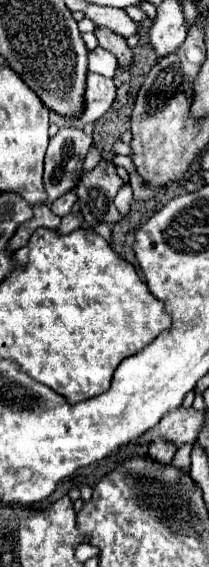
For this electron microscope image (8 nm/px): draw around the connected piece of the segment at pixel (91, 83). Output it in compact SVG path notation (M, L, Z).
M88 74L84 90L84 110L78 116L60 116L54 110L50 110L50 124L56 124L58 128L62 126L84 128L88 124L94 124L112 106L114 96L116 86L112 78L104 78L100 74Z

